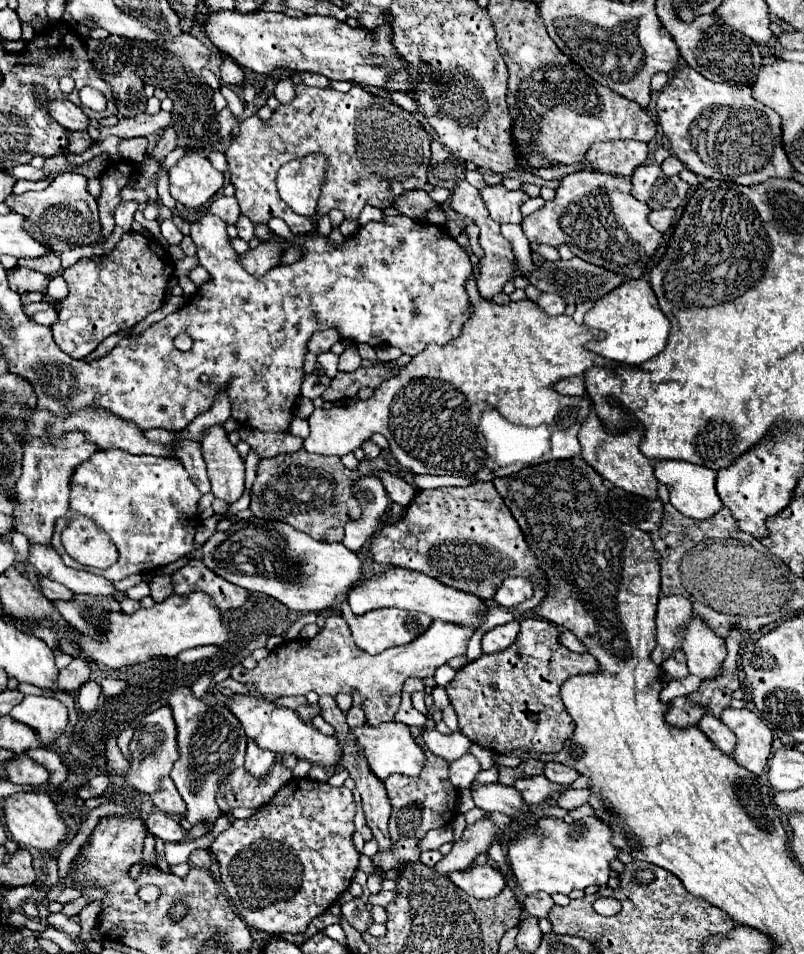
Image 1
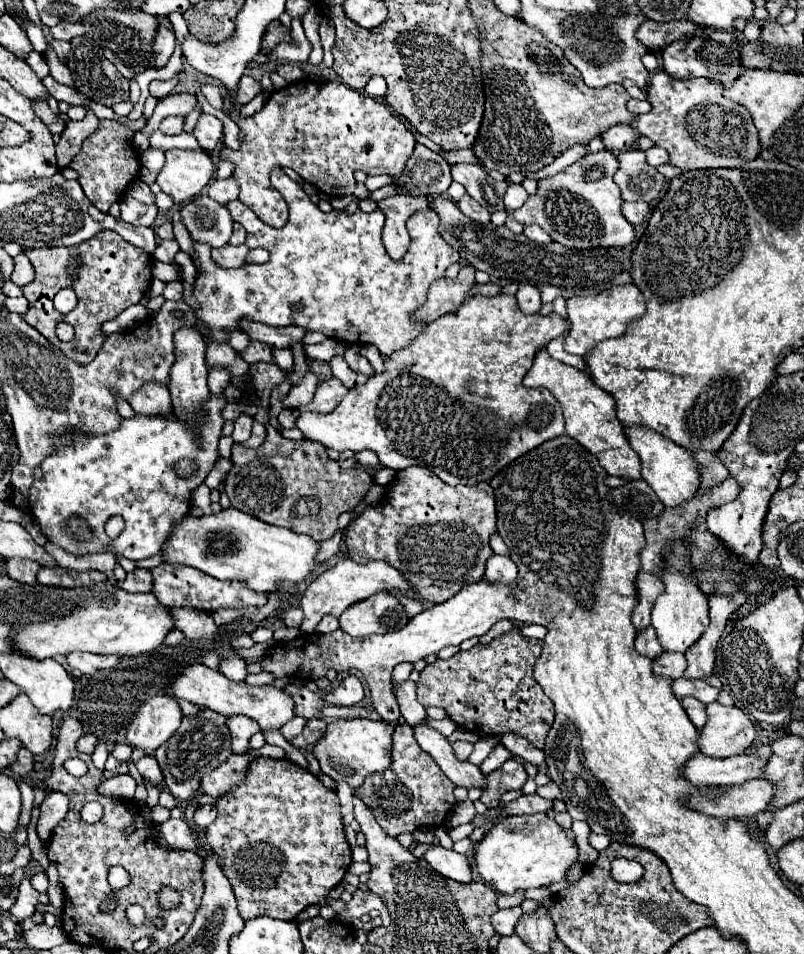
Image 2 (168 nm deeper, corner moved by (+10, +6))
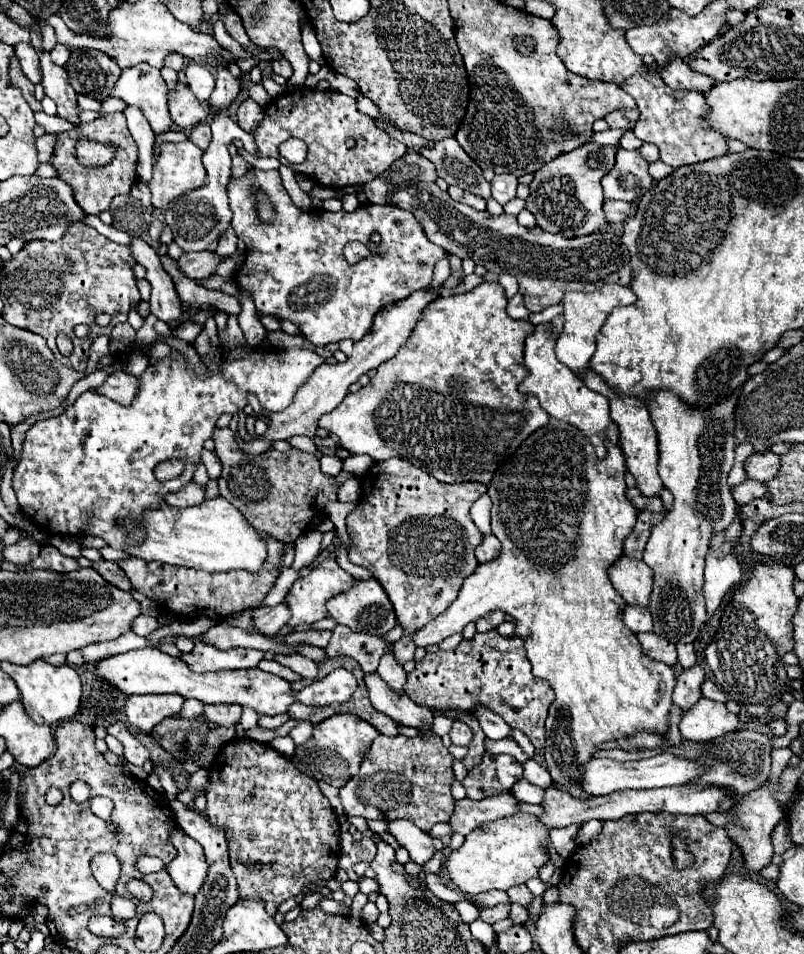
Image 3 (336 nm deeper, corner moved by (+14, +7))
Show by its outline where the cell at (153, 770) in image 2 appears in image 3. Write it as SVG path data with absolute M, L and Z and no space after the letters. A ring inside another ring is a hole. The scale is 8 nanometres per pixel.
M114 723L114 725L108 727L108 733L114 735L114 737L118 737L118 741L124 745L124 757L128 759L128 763L142 767L150 759L148 749L134 735L130 735L124 725Z

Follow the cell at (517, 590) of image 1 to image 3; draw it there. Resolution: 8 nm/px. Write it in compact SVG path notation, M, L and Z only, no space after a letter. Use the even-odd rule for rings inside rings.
M490 535L490 537L484 537L484 541L478 545L476 559L480 563L488 563L488 561L494 561L500 555L500 551L502 551L500 541L494 535Z

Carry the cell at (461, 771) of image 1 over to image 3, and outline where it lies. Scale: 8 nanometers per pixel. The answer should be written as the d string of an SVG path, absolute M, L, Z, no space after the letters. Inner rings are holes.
M454 721L452 731L450 731L450 739L454 745L468 745L472 741L472 731L466 723L462 721Z

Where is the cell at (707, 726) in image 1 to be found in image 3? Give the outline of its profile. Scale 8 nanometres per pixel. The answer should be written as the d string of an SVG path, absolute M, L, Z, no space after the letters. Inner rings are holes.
M700 665L680 671L674 687L674 705L678 705L682 711L690 711L702 699L700 685L704 679L706 679L706 673Z

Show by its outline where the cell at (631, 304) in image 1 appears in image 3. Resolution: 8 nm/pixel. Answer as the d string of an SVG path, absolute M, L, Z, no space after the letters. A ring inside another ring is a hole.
M608 283L602 289L594 291L594 293L566 293L566 297L562 299L562 307L564 307L564 329L556 341L556 357L560 363L564 363L566 367L570 367L576 375L584 373L588 369L588 359L594 353L594 337L598 335L598 331L602 329L602 325L606 323L608 315L620 307L620 305L632 305L636 301L636 295L630 287L622 287L622 285L614 285Z

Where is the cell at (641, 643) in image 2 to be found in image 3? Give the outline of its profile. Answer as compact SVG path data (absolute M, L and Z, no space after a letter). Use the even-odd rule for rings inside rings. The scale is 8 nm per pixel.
M626 607L624 611L624 623L626 627L638 635L638 633L652 633L652 615L648 609L634 609L634 607Z

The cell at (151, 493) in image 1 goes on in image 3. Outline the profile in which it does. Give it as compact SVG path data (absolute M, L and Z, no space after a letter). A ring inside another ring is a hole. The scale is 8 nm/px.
M272 347L266 353L252 353L250 359L222 361L220 367L208 359L202 361L210 369L208 379L200 379L190 369L186 359L178 351L174 351L170 357L156 363L152 369L144 371L138 397L132 401L132 405L124 407L100 393L86 391L62 415L34 423L26 433L22 459L12 477L12 485L22 513L32 521L36 521L38 525L46 527L50 533L72 535L72 537L96 535L102 537L114 549L138 545L146 539L146 531L140 523L142 513L160 509L168 493L176 493L192 481L196 467L202 461L204 441L212 437L220 415L244 409L248 403L248 393L254 393L260 399L262 409L284 411L294 401L296 391L308 381L308 377L316 371L316 367L322 365L322 359L314 351L298 347L292 349ZM176 457L186 461L184 473L172 481L154 479L156 465L160 461ZM126 517L134 523L132 529L126 529L124 525Z

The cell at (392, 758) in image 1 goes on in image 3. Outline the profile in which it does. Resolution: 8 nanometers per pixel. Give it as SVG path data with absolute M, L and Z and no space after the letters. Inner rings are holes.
M332 715L330 719L314 725L314 733L310 741L302 747L296 747L296 757L306 761L312 775L316 779L324 779L332 787L344 787L354 775L358 775L360 763L364 761L370 743L378 737L378 729L374 729L368 721L354 717L354 715Z

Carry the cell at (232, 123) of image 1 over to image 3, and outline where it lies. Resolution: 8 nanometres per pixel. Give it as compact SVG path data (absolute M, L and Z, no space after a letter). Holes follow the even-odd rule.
M202 121L202 123L198 123L198 125L194 125L192 127L192 131L190 131L190 141L194 143L194 145L198 145L202 151L206 151L206 147L208 147L208 143L210 143L210 123L208 121Z

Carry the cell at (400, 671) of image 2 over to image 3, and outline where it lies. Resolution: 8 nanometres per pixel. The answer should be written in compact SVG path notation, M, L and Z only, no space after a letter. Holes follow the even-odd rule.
M402 459L372 465L362 477L360 503L346 517L352 541L348 557L374 573L394 605L396 619L404 627L402 639L392 647L400 665L412 661L416 651L408 635L440 615L456 599L460 583L478 567L474 549L482 533L470 519L470 507L484 493L482 483L440 483Z

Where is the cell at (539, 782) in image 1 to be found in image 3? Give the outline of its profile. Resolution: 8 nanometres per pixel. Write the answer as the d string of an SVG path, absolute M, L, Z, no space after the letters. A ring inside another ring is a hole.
M484 753L482 763L466 775L462 785L470 799L484 799L504 791L510 791L516 781L522 779L522 765L510 755L488 755Z

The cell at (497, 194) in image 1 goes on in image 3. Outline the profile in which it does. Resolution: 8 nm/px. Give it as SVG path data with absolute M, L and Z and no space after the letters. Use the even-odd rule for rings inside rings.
M454 137L436 141L432 149L424 149L420 153L434 163L438 177L450 185L470 191L482 199L490 199L490 183L482 177L482 169L466 155Z

